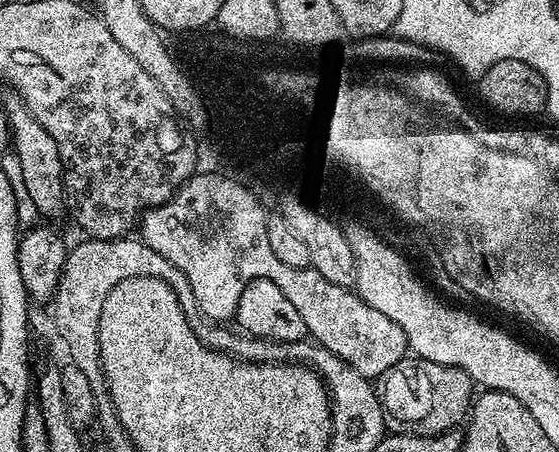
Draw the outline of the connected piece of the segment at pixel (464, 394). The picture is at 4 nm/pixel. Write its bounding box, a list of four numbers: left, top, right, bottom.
[377,357,473,435]

